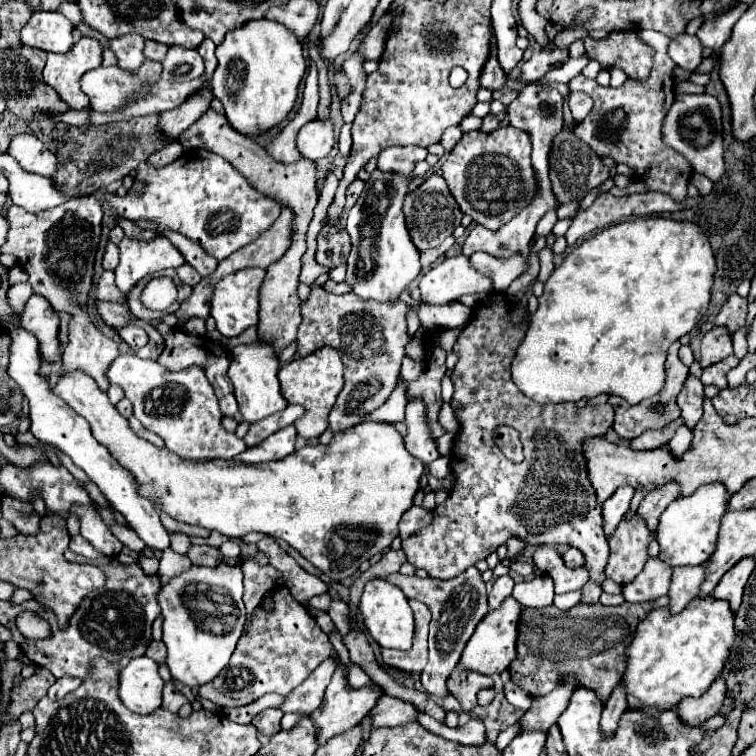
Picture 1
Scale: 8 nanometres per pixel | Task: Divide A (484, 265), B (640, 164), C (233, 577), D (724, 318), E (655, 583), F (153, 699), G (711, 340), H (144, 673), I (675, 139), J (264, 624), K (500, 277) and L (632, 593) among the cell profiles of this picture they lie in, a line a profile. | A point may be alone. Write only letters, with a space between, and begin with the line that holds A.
A K
B
C
D
E L
F H
G
I
J

